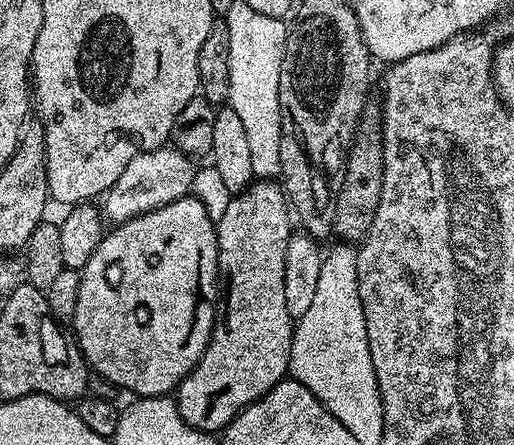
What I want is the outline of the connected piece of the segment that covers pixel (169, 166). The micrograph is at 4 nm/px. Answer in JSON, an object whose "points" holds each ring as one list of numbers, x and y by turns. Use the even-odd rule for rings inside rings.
{"points":[[165,145,156,151,147,151,134,157,134,161,130,161,130,165,122,169,122,177,118,177,110,190,104,192,103,218,112,225,125,223,126,220,152,211,155,207,185,198,192,190,192,182,198,170,197,164,192,163,195,163,193,156,183,155,172,145]]}

